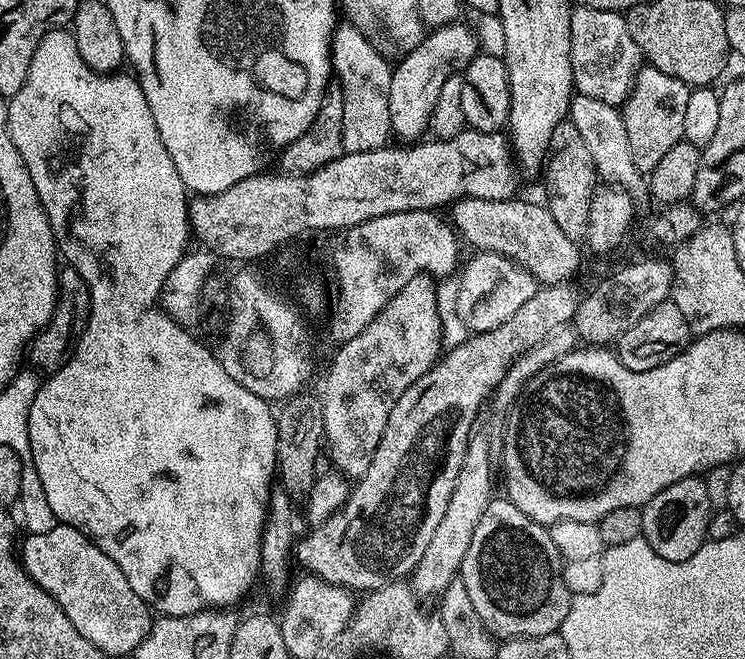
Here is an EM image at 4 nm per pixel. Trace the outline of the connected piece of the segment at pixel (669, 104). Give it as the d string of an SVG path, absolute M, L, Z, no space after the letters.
M651 66L641 67L636 73L636 83L632 85L632 93L624 100L622 115L626 122L626 138L630 138L630 154L634 158L634 166L641 174L647 174L658 166L660 159L668 153L670 146L684 140L682 118L686 115L686 98L689 85L683 84L678 78L670 78L670 74L662 74L662 70Z

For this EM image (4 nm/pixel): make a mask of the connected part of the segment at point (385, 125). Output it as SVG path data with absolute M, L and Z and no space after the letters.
M341 23L332 33L332 71L335 83L342 94L342 142L345 152L378 150L389 143L392 136L390 126L390 78L393 65L384 61L384 56L371 44L369 37L353 24Z

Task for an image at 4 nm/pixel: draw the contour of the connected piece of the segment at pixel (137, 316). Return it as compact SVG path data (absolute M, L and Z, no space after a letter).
M52 28L44 35L42 42L38 42L34 58L30 58L30 70L26 70L26 82L22 82L22 90L8 100L10 138L18 148L18 154L22 154L26 170L30 170L34 190L38 190L40 204L46 210L59 255L67 267L82 274L82 282L86 282L90 290L90 314L86 330L82 330L69 360L41 383L28 411L30 454L34 470L38 470L38 478L42 478L46 502L50 502L50 510L54 510L57 521L74 526L89 536L98 550L102 550L102 554L114 558L114 562L118 562L118 570L126 574L126 582L134 586L134 594L144 597L145 604L154 605L155 608L156 603L155 611L169 616L185 616L210 608L224 610L236 606L232 604L238 603L247 594L248 587L260 576L260 539L268 513L268 495L272 492L277 475L276 416L269 401L258 398L258 394L250 394L246 386L238 386L238 382L234 382L234 378L222 370L213 349L208 349L202 341L192 337L193 333L189 329L174 322L160 303L166 278L170 278L170 272L178 266L189 247L190 193L182 182L182 174L178 174L178 166L174 166L170 154L166 154L166 146L162 146L158 126L154 126L154 114L150 114L150 102L146 102L142 86L136 81L135 75L120 75L95 72L86 62L82 62L82 54L78 54L76 39L71 31Z

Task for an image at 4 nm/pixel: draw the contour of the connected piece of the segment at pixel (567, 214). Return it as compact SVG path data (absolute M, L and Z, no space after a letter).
M566 118L556 125L542 169L543 176L544 192L548 195L546 207L550 214L554 214L554 222L558 222L566 238L583 242L586 238L586 222L590 222L590 202L598 187L598 177L590 149L582 139L582 134L578 134L578 126L574 126L571 119Z

